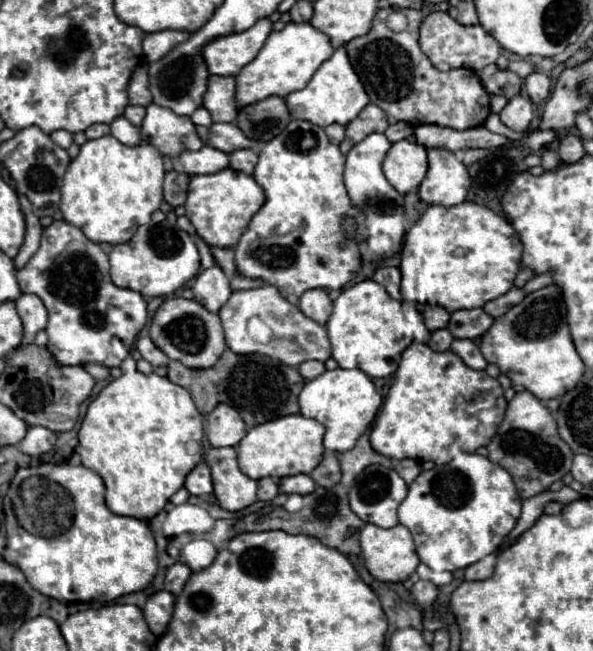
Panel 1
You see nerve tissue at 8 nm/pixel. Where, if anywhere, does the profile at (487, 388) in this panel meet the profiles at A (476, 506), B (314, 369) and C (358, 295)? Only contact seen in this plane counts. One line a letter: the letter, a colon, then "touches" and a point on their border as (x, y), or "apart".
A: touches (454, 456)
B: apart
C: touches (403, 352)

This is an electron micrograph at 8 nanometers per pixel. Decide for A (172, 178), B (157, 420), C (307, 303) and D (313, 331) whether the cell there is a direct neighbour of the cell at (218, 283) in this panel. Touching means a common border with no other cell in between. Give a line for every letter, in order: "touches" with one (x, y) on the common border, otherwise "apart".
A: apart
B: apart
C: apart
D: touches (225, 302)

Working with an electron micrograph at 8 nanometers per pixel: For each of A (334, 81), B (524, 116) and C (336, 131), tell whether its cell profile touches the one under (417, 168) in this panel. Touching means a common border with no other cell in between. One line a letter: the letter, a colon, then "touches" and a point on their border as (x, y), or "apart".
A: apart
B: apart
C: apart

